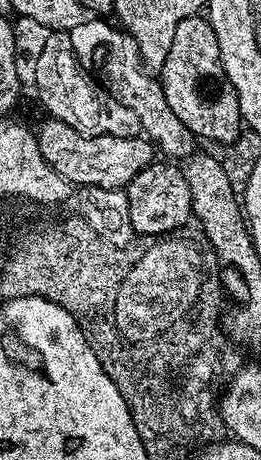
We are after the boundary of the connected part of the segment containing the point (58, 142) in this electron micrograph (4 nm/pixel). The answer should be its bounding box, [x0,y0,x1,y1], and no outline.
[36,119,156,189]

